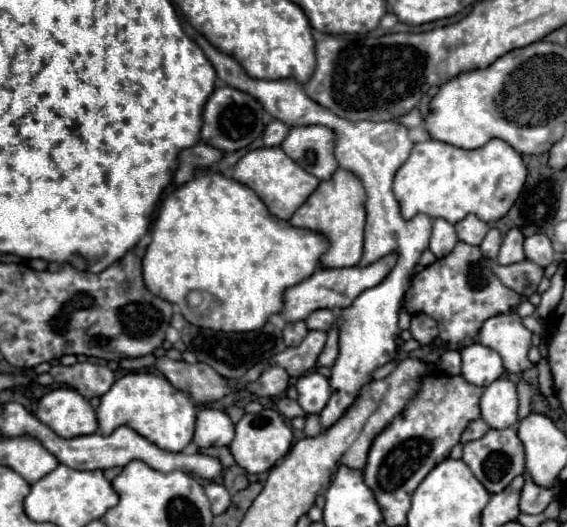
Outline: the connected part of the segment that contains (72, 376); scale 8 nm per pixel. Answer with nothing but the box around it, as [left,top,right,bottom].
[52,362,114,398]

